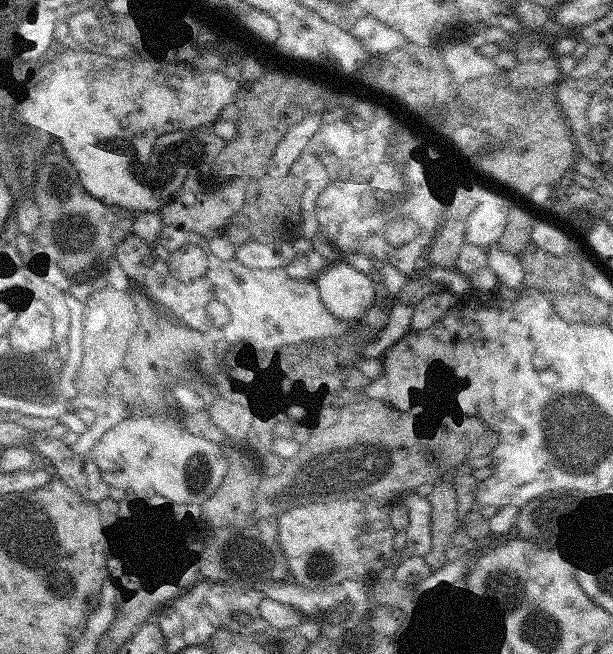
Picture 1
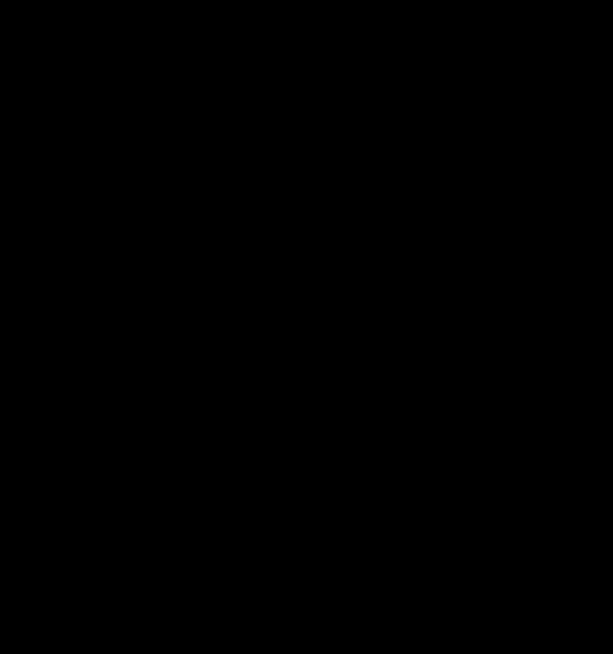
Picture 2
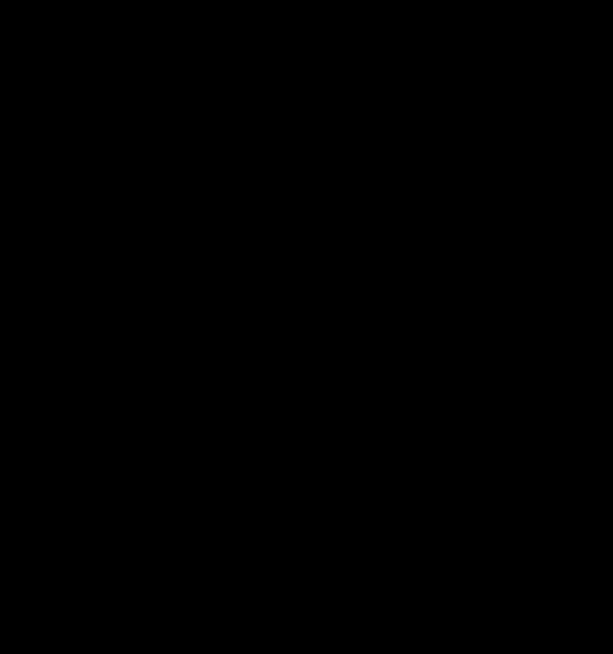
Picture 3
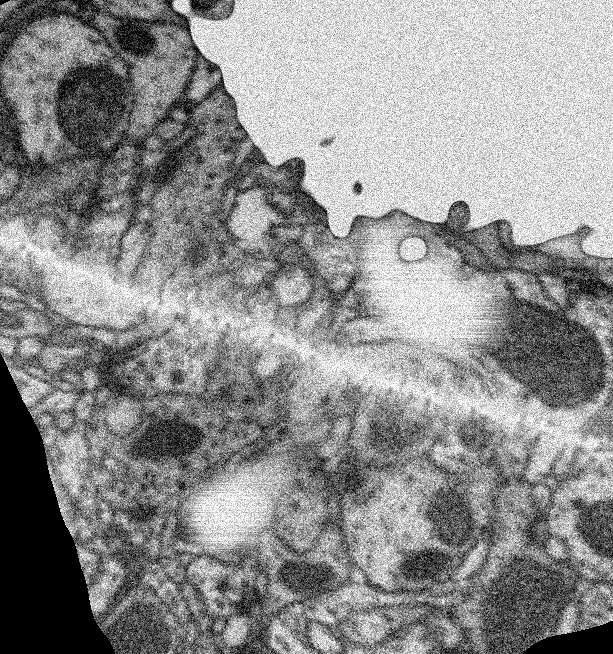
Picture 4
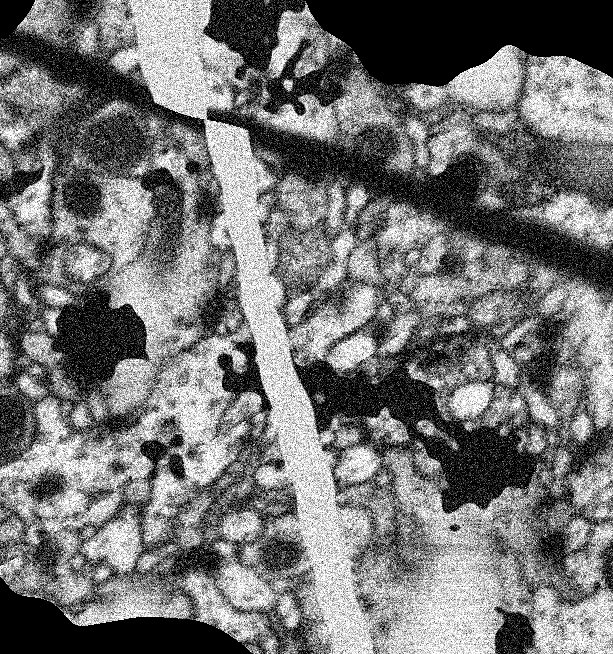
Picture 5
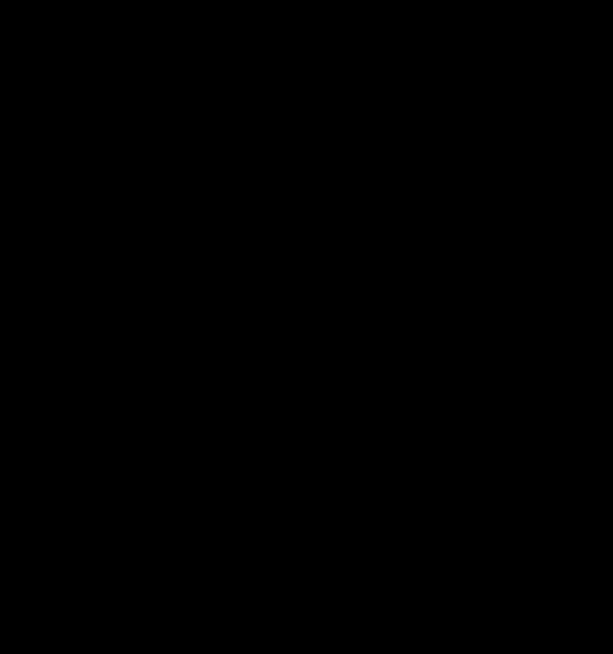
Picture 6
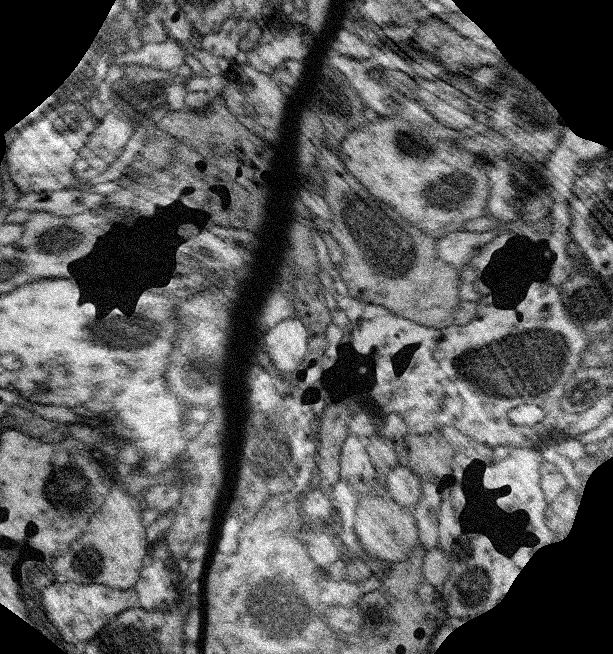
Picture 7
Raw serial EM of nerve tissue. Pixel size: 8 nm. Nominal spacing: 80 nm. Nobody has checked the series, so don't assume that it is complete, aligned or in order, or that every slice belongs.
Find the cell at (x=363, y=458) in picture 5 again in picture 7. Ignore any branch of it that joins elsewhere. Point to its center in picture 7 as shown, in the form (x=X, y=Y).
(x=357, y=466)

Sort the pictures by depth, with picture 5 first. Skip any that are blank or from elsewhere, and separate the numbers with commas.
5, 1, 7, 4

